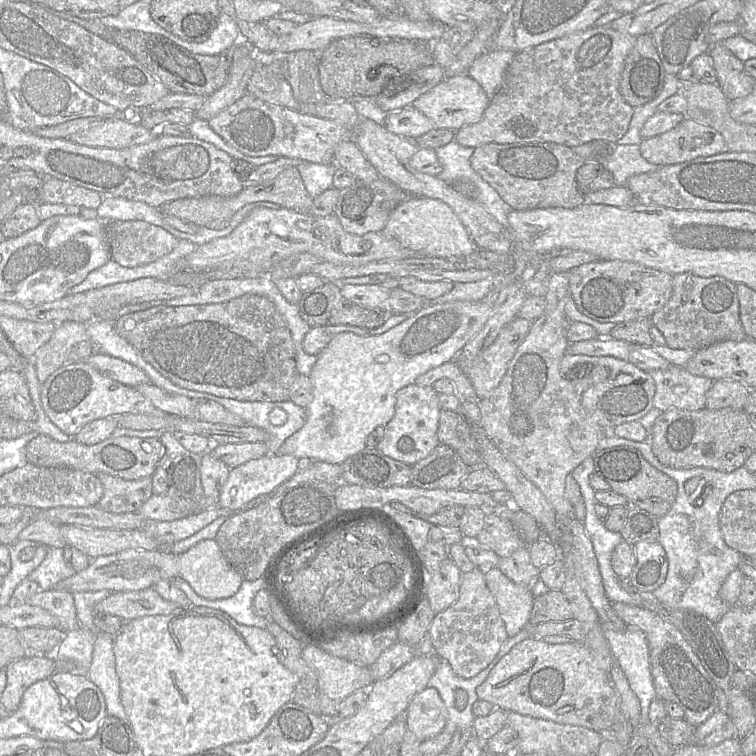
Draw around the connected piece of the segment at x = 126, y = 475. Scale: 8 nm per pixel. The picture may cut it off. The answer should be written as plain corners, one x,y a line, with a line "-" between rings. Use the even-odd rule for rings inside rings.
38,434
26,446
27,460
43,467
70,467
97,475
107,473
125,480
152,477
164,454
164,446
158,438
130,436
110,437
94,445
85,445
73,438
58,442
51,437

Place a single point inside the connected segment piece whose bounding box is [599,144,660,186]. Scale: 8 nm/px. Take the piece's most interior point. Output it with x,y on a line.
624,161

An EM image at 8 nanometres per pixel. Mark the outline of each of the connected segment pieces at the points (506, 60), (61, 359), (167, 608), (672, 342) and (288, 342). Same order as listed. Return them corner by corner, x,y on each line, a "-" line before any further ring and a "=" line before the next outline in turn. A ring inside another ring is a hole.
489,48
472,63
467,75
481,85
491,100
501,87
506,69
515,54
511,50
=
74,321
57,324
51,339
38,349
31,359
41,384
66,364
67,354
75,344
89,341
86,326
86,323
=
149,587
137,591
111,592
95,606
96,612
104,612
120,617
124,622
144,616
169,615
179,607
=
673,275
672,296
651,320
665,337
667,346
673,349
697,351
717,342
742,341
748,337
740,321
736,284
720,276
=
244,294
227,302
203,305
158,304
121,316
116,320
116,331
174,384
218,397
239,401
288,401
299,375
295,345
285,319
270,299
258,294

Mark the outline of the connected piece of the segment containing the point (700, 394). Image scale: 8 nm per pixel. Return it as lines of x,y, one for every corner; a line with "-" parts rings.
673,364
665,369
647,372
650,373
656,385
653,406
661,412
666,412
669,409
697,411
706,408
707,392
713,383
710,378
693,375
684,367

